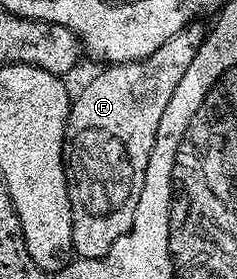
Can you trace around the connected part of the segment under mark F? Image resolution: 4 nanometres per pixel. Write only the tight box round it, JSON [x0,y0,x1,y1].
[63,23,205,259]

